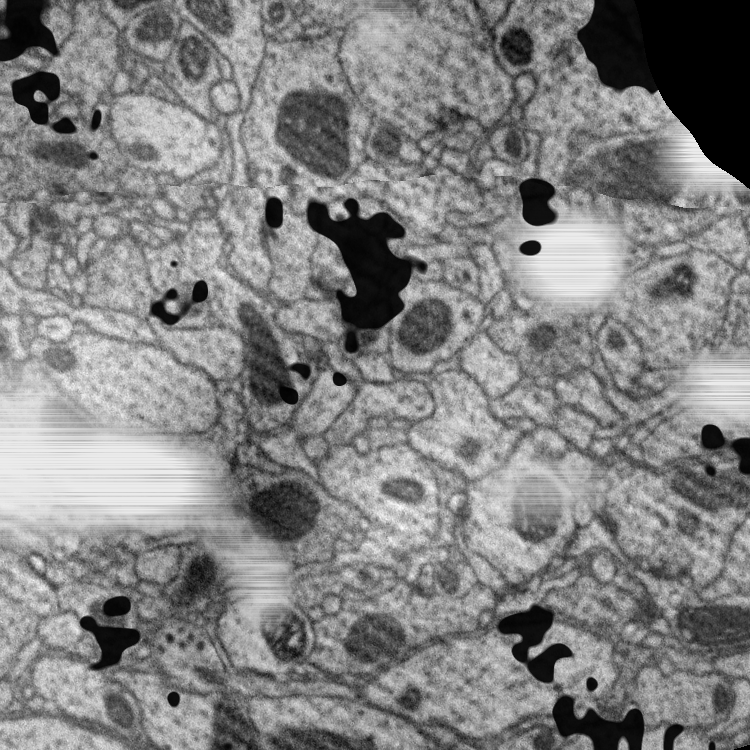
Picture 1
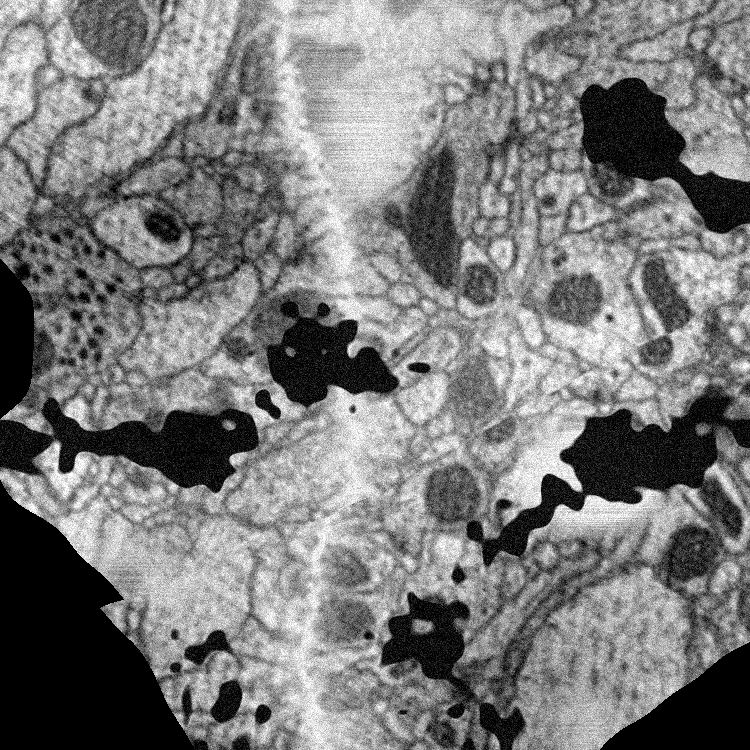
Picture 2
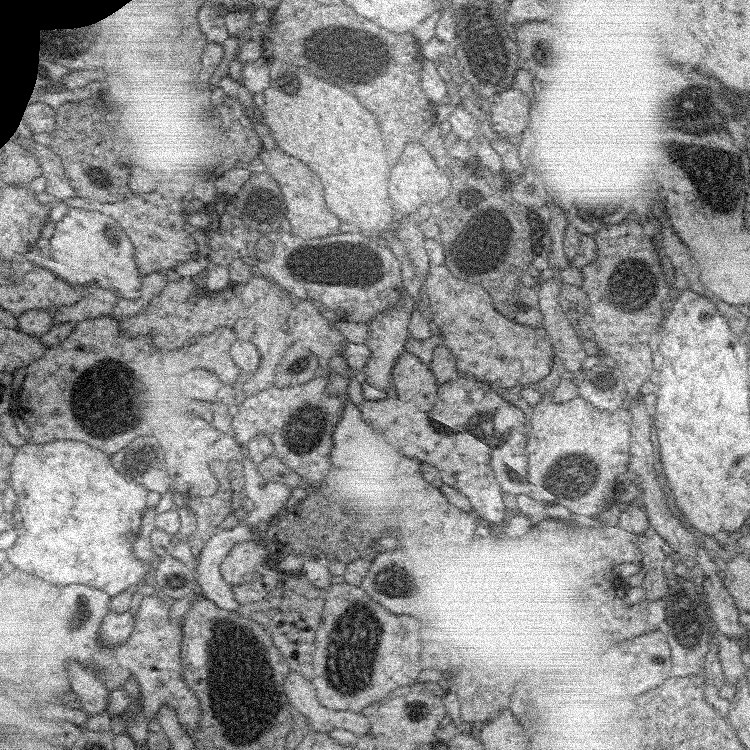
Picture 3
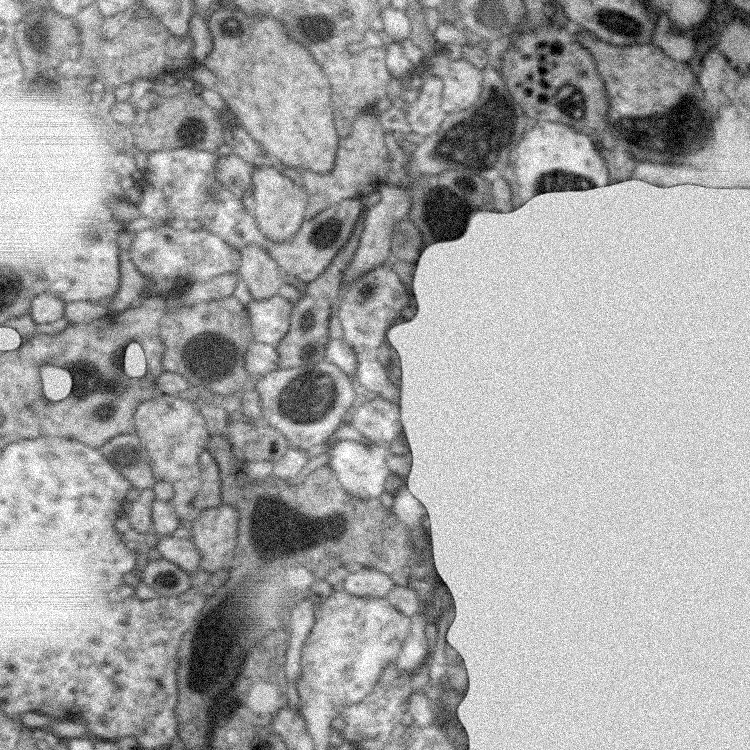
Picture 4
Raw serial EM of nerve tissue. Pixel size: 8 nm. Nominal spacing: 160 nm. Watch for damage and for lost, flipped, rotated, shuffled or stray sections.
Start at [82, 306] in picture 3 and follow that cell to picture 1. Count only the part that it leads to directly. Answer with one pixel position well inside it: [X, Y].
[221, 171]

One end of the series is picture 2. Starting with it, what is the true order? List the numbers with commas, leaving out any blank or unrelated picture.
2, 4, 1, 3

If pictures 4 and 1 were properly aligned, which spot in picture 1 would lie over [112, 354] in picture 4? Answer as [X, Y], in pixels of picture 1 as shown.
[289, 158]

